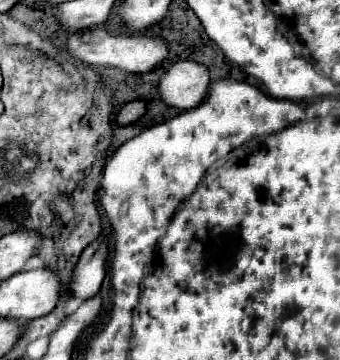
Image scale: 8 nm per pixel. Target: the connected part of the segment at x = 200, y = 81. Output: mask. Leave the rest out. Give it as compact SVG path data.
M194 61L174 63L158 83L160 99L178 109L194 109L206 95L210 85L208 69Z

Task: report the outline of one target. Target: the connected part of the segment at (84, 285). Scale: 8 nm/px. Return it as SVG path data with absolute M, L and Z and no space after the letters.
M102 237L82 251L76 267L72 269L72 277L68 285L68 291L72 297L86 301L98 293L104 279L106 253L108 253L108 247Z

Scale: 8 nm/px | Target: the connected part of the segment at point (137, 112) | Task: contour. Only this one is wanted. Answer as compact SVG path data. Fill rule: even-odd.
M140 99L138 101L130 101L130 103L126 103L126 105L120 107L120 111L116 115L116 121L118 121L118 125L132 125L144 113L146 113L146 103L144 101L140 101Z

